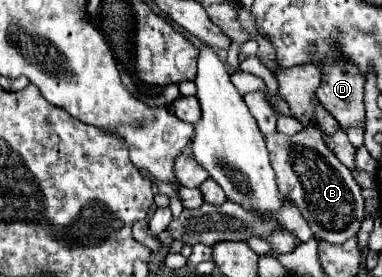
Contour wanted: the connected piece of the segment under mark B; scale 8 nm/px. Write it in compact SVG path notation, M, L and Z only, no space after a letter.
M309 124L295 136L283 136L281 132L275 132L265 140L271 166L277 174L279 194L297 204L315 238L327 240L329 244L343 244L351 236L357 236L363 222L365 204L361 188L355 184L351 170L341 164L339 158L335 158L335 154L323 144L323 134L317 130L317 126Z

